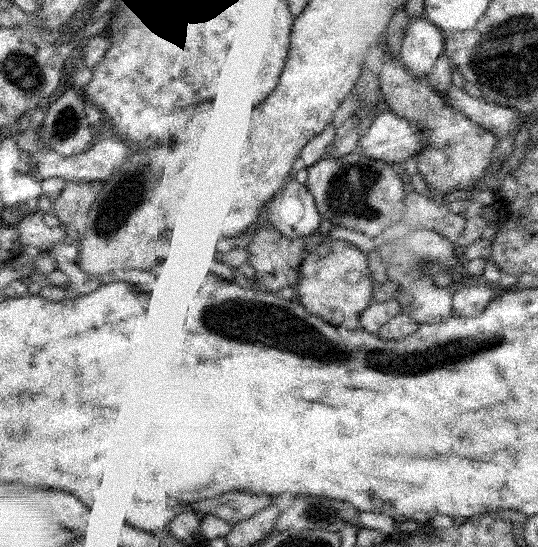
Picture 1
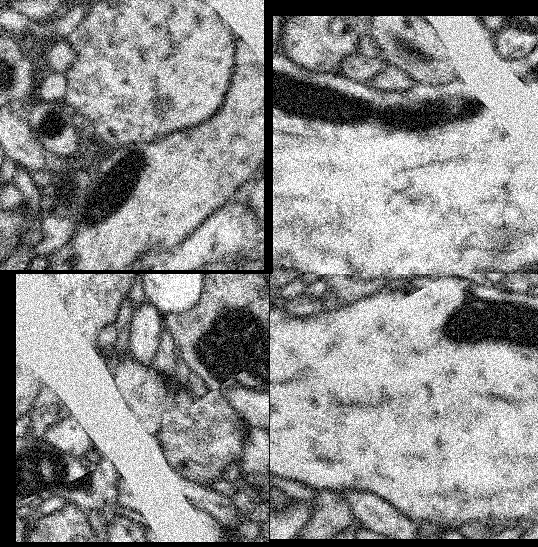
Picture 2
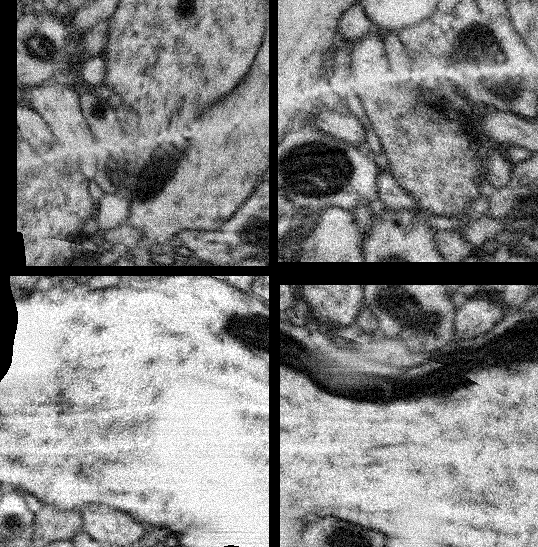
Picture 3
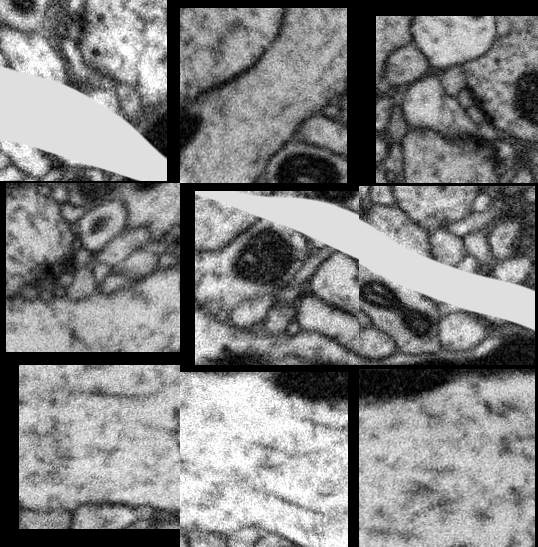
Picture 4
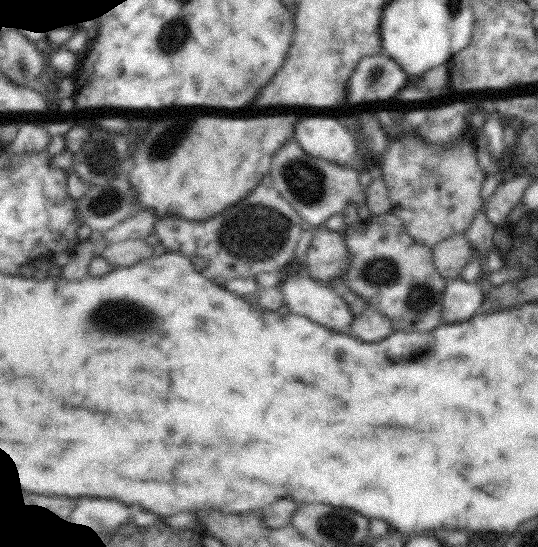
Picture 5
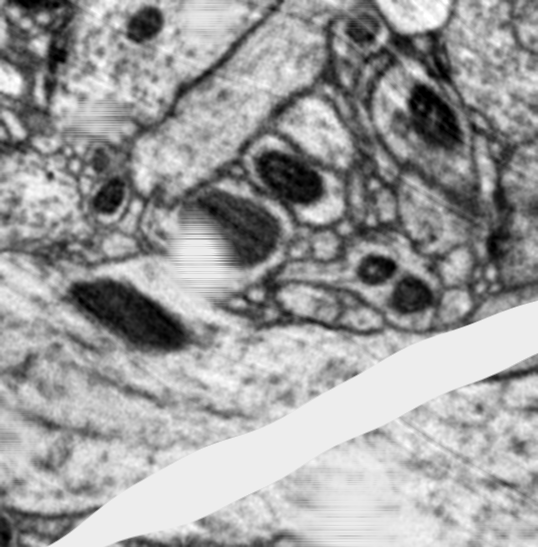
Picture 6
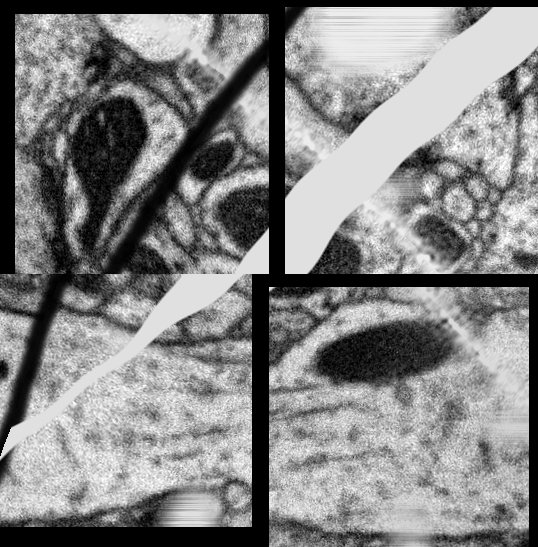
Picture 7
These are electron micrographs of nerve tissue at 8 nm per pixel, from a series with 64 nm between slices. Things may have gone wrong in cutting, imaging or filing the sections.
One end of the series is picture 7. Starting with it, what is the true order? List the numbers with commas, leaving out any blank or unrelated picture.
7, 6, 5, 4, 3, 2, 1

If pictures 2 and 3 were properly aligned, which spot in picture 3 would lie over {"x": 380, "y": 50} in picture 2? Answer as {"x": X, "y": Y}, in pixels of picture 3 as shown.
{"x": 381, "y": 320}

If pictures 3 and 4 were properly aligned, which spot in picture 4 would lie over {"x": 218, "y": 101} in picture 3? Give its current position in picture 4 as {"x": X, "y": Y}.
{"x": 222, "y": 91}

